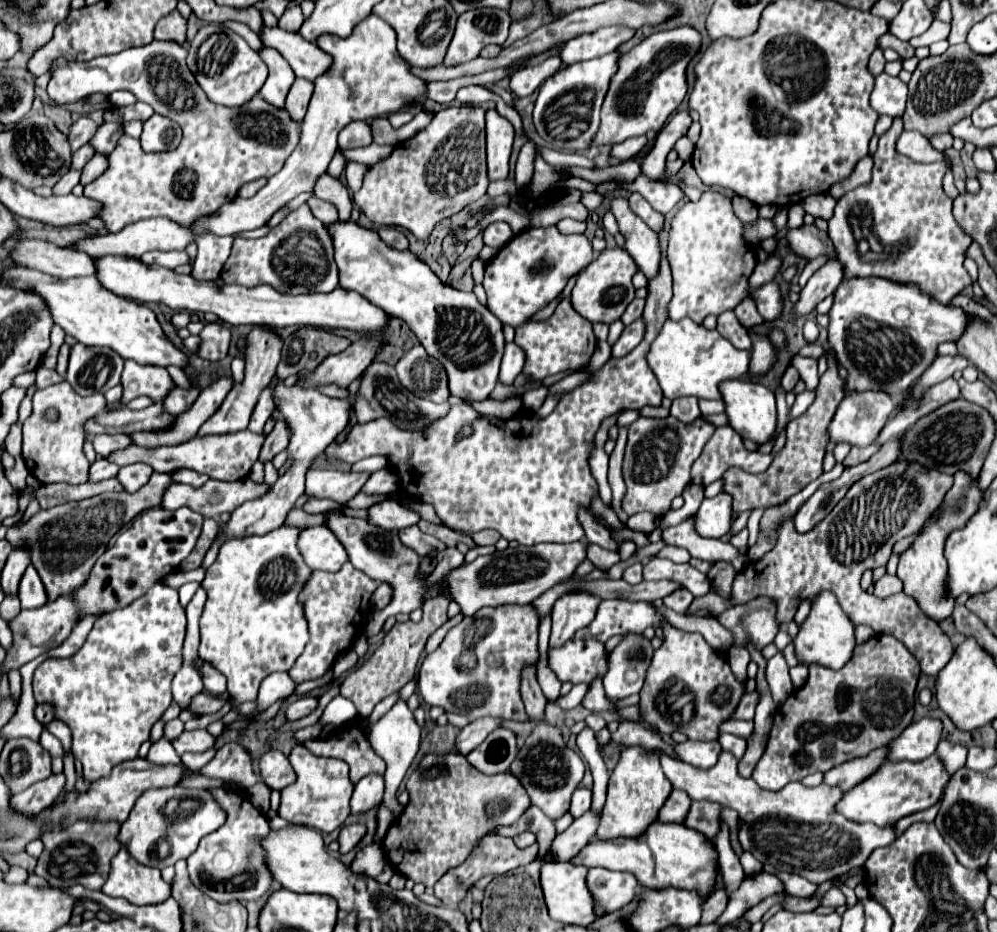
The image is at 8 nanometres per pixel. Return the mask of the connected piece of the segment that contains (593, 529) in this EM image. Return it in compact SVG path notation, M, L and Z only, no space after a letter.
M579 509L577 519L579 519L579 523L581 523L583 531L585 531L585 539L589 543L595 543L595 545L599 545L603 549L607 547L611 551L617 551L619 549L619 545L611 539L611 533L587 509Z

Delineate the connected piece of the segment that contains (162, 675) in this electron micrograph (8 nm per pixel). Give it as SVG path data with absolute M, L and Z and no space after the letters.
M167 585L153 587L143 599L97 617L83 647L67 659L47 659L33 675L33 695L37 703L49 703L55 711L55 719L63 721L71 733L71 751L83 765L83 775L89 781L109 777L111 769L123 761L137 757L141 743L149 741L151 727L161 719L165 709L173 703L171 681L183 663L183 639L185 639L185 609L179 603L175 589Z

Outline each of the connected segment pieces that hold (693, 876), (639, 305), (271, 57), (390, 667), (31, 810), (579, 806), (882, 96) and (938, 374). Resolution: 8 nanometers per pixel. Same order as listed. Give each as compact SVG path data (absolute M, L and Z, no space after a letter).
M653 821L645 833L639 837L617 837L611 841L595 839L587 847L583 847L569 863L585 865L585 867L603 867L609 871L629 871L637 877L643 887L699 887L699 891L707 891L711 887L711 879L715 877L717 851L707 843L707 837L683 827L681 823L657 823Z
M635 298L631 303L629 303L629 307L625 309L625 313L623 313L623 317L621 317L621 321L625 323L625 325L631 325L633 321L637 321L641 315L643 315L643 307L645 307L645 299Z
M265 47L261 51L261 59L269 67L269 77L259 93L267 103L283 109L285 97L295 81L295 73L291 71L291 67L287 67L287 61L277 51L267 51L267 47Z
M445 597L427 599L423 605L423 619L419 623L413 623L413 621L395 623L387 631L383 643L375 649L375 653L365 657L365 661L345 677L345 681L341 685L343 697L353 701L353 705L357 709L359 723L365 721L373 713L373 707L381 699L399 691L415 675L415 669L417 669L417 663L419 663L419 657L425 649L427 639L447 621L447 605L449 605L449 601Z
M51 775L45 781L33 783L29 789L11 799L11 809L21 815L39 815L55 801L63 785L65 785L65 775Z
M577 789L577 791L573 793L569 813L571 813L573 817L579 817L579 815L583 815L585 811L589 811L589 807L591 807L591 789Z
M881 73L875 77L875 89L871 93L871 107L889 117L903 117L907 101L907 85L899 77Z
M941 355L933 361L933 365L921 375L915 391L913 391L913 399L919 399L919 395L923 393L923 389L941 383L943 379L949 379L955 371L963 371L967 365L971 365L971 361L963 355Z

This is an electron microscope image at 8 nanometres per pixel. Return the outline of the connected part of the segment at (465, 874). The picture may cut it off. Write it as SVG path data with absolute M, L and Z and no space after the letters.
M497 835L485 837L485 839L479 843L479 847L475 847L475 851L467 857L467 861L465 861L463 865L455 867L453 871L447 871L447 873L437 881L437 885L435 885L435 897L437 897L437 899L441 901L441 905L445 905L445 907L457 907L457 905L461 905L461 901L465 899L467 889L469 889L471 885L475 885L475 881L479 881L481 877L485 877L485 875L489 875L489 873L499 875L499 873L507 873L507 871L511 871L511 869L515 869L515 867L527 865L527 863L531 863L531 861L537 857L538 851L539 847L537 842L526 849L519 849L519 847L513 843L513 839L509 839L509 837L497 837Z

